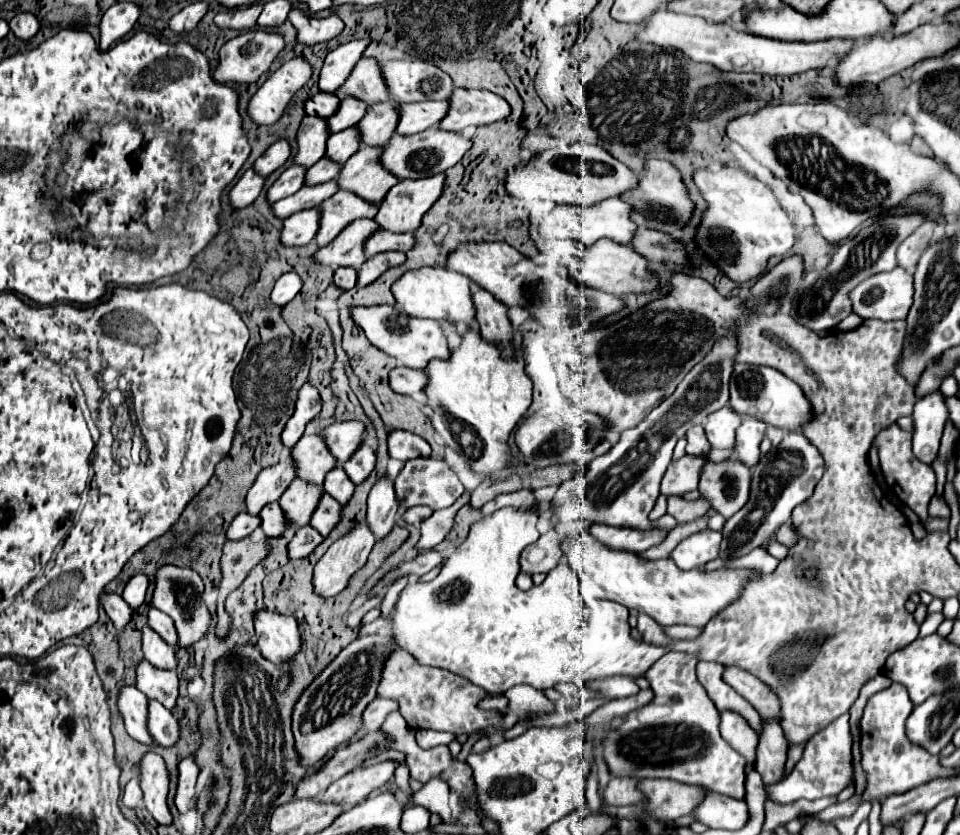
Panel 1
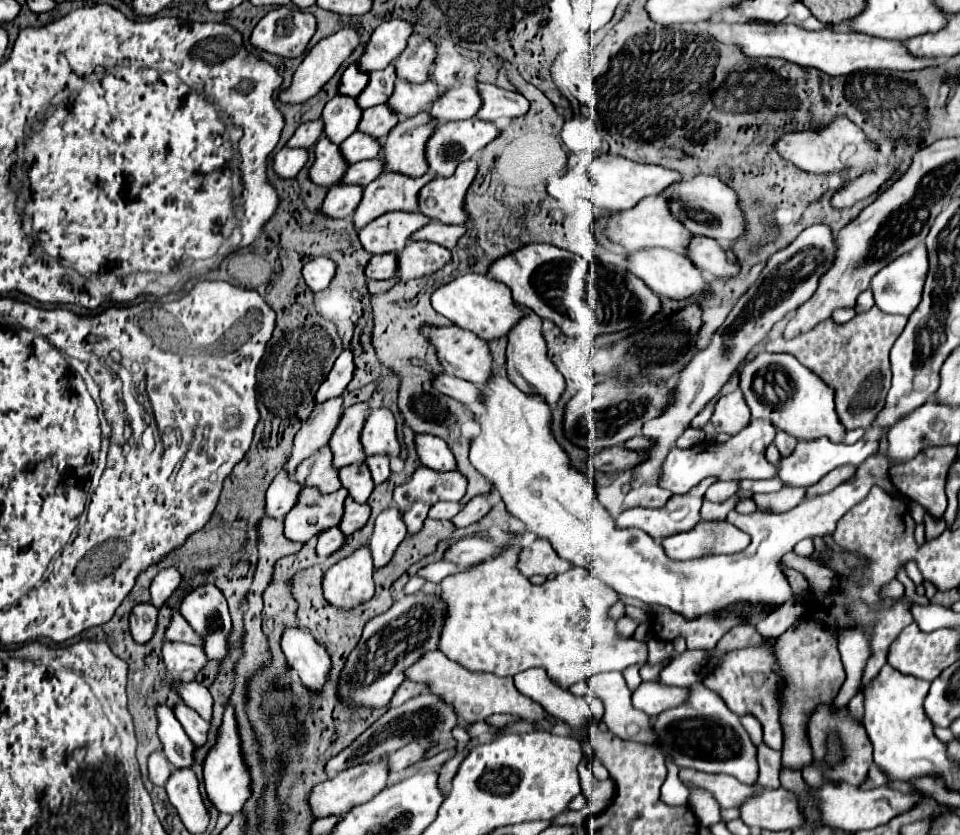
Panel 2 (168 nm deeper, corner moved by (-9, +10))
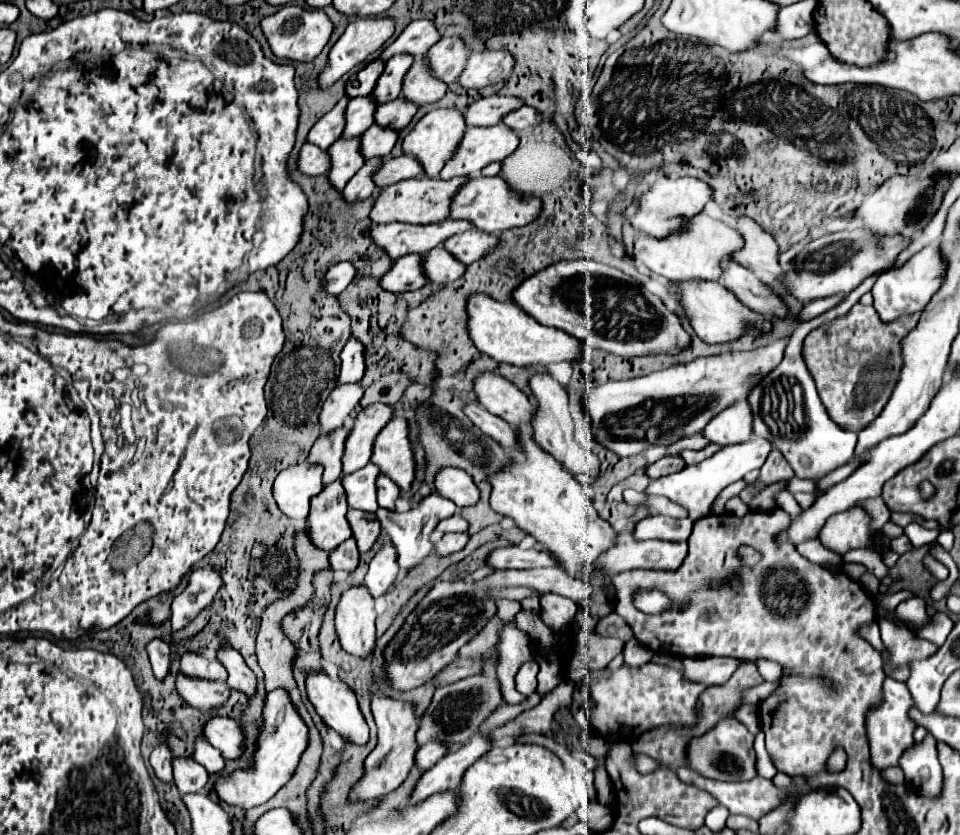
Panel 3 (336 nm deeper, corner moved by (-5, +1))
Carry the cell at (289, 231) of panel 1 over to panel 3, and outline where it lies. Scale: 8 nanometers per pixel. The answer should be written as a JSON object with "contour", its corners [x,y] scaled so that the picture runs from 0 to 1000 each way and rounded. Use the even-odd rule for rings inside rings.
{"contour":[[[385,190],[377,205],[373,205],[373,210],[369,210],[358,229],[356,229],[356,236],[360,243],[371,243],[371,241],[379,241],[379,238],[385,238],[388,236],[388,229],[390,229],[390,219],[385,214],[385,210],[390,207],[390,200],[394,200],[394,195],[398,195],[398,190]]]}

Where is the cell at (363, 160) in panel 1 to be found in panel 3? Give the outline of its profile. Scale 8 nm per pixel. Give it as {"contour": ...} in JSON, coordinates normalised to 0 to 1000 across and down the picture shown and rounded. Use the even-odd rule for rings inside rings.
{"contour":[[[454,131],[444,135],[433,152],[421,164],[419,169],[419,181],[427,188],[431,188],[440,202],[444,212],[456,212],[456,205],[460,202],[460,195],[465,195],[465,190],[469,190],[469,186],[473,186],[473,176],[477,176],[477,166],[481,166],[483,162],[483,143],[481,135],[475,131]]]}

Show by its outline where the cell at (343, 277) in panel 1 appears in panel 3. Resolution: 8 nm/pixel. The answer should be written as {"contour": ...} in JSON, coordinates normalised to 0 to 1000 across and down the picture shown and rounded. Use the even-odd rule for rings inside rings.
{"contour":[[[421,305],[408,315],[408,320],[396,332],[396,341],[406,351],[421,351],[438,346],[444,339],[440,329],[440,308],[438,305]]]}

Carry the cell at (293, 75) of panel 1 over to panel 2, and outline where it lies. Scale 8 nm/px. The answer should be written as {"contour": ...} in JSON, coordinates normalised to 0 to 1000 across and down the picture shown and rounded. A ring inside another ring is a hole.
{"contour":[[[360,29],[360,31],[354,34],[350,41],[346,41],[346,43],[342,43],[342,46],[333,48],[333,50],[319,65],[319,69],[315,72],[315,77],[313,77],[310,84],[306,86],[304,103],[292,113],[292,120],[294,120],[294,122],[313,125],[313,122],[325,117],[327,113],[331,113],[333,105],[350,89],[350,84],[354,81],[354,77],[356,77],[373,55],[375,55],[373,29]]]}

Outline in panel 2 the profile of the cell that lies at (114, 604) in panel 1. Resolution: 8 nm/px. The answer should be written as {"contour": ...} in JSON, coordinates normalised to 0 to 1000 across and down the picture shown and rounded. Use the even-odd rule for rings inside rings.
{"contour":[[[144,723],[135,735],[135,757],[144,771],[154,771],[160,762],[165,731],[158,723]]]}

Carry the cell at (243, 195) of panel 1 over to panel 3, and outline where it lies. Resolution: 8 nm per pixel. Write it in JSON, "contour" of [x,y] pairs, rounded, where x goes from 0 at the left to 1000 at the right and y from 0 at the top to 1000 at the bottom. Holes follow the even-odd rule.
{"contour":[[[317,174],[310,183],[308,200],[315,210],[338,210],[342,205],[340,183],[327,174]]]}

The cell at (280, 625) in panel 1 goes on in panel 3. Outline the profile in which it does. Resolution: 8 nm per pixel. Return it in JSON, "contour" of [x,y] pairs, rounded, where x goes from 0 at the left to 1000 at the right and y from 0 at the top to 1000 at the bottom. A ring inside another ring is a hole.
{"contour":[[[338,804],[327,806],[327,808],[319,808],[319,832],[321,832],[323,842],[327,844],[329,854],[338,861],[338,866],[342,871],[346,871],[354,883],[365,885],[365,887],[369,887],[373,892],[383,887],[383,868],[381,868],[381,863],[379,863],[379,859],[377,859],[377,854],[373,849],[369,828],[358,816],[346,813]]]}

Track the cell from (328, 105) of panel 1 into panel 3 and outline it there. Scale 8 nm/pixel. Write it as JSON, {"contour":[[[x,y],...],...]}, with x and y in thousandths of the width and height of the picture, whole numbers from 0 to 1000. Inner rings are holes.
{"contour":[[[392,71],[388,75],[383,75],[381,80],[377,80],[360,99],[360,114],[365,119],[369,119],[369,116],[383,116],[385,109],[390,109],[390,99],[394,97],[394,90],[398,87],[398,80],[400,80],[400,75],[396,75],[396,71]]]}

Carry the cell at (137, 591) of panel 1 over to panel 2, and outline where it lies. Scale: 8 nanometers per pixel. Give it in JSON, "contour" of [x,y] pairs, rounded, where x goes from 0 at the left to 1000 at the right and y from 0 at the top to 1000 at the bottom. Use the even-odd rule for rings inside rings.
{"contour":[[[173,680],[169,683],[160,695],[158,695],[158,702],[156,702],[156,711],[158,711],[158,723],[163,728],[169,728],[173,723],[173,719],[183,709],[183,704],[188,702],[190,697],[190,690],[183,680]]]}

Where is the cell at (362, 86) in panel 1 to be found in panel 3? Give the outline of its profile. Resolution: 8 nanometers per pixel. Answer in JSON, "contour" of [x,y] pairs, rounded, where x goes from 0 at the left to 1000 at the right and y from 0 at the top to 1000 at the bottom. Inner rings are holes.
{"contour":[[[460,44],[452,51],[442,66],[448,87],[463,97],[465,102],[473,99],[485,78],[483,51],[477,44]]]}

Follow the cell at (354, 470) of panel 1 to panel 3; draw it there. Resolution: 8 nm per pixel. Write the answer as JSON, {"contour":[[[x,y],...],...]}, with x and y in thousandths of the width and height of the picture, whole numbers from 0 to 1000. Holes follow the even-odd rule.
{"contour":[[[394,569],[392,583],[394,583],[394,605],[396,605],[396,607],[402,607],[402,610],[410,610],[410,600],[413,600],[415,593],[417,593],[415,581],[413,581],[406,571]]]}

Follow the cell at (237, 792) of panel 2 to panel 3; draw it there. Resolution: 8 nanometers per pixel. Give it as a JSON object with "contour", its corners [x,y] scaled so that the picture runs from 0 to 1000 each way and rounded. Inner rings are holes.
{"contour":[[[281,828],[273,847],[273,868],[269,875],[263,916],[258,921],[246,921],[238,931],[227,931],[223,935],[223,947],[233,962],[242,966],[250,966],[254,971],[277,962],[306,926],[306,919],[310,916],[310,909],[319,897],[319,880],[321,880],[321,871],[310,859],[298,828]]]}

